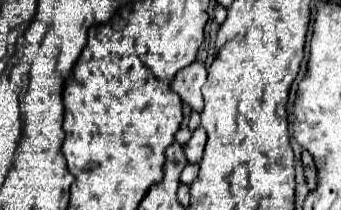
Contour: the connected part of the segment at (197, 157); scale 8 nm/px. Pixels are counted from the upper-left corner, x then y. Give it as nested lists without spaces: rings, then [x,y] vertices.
[[[203,128],[195,130],[193,136],[191,136],[191,140],[183,146],[183,152],[185,152],[185,158],[187,158],[189,164],[197,164],[197,162],[201,162],[205,142],[207,142],[207,132],[205,132]]]

